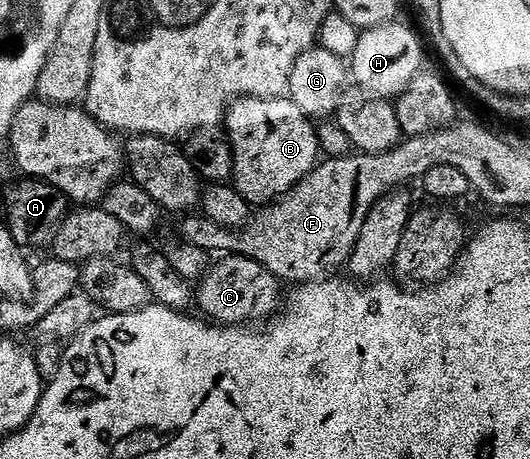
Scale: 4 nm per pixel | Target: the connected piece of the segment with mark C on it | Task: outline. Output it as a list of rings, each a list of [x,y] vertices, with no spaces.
[[[234,254],[222,259],[225,259],[222,263],[214,262],[196,284],[195,303],[201,306],[200,314],[210,315],[205,317],[217,325],[249,325],[252,319],[268,320],[276,316],[283,303],[282,284],[277,276],[244,255]]]

